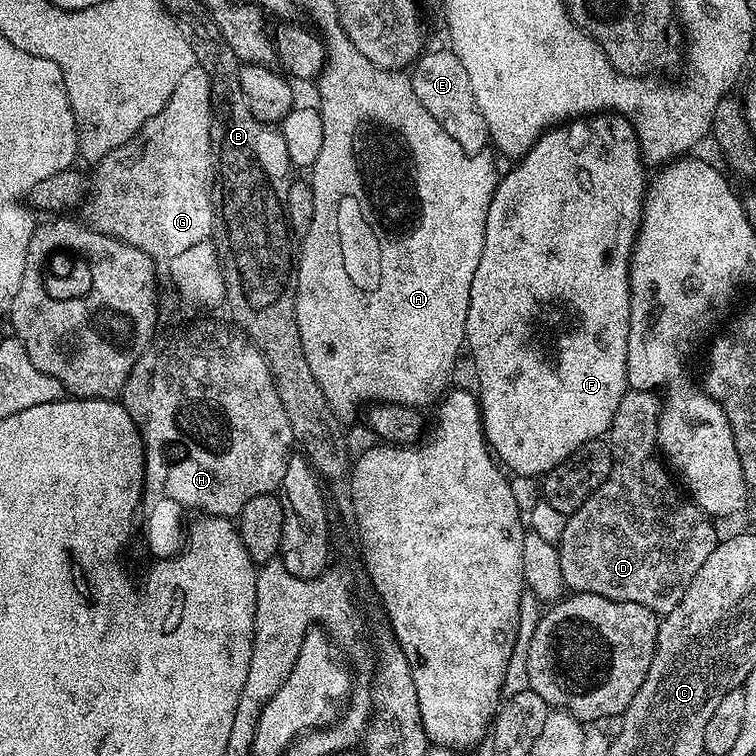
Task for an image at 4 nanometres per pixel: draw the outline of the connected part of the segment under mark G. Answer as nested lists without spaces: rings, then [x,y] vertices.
[[[193,66],[184,71],[182,82],[174,86],[174,94],[164,101],[158,114],[144,123],[125,144],[112,148],[95,161],[96,173],[90,176],[90,191],[82,204],[87,227],[142,250],[156,262],[171,262],[188,247],[209,239],[214,232],[214,196],[208,193],[210,165],[214,160],[211,125],[210,82],[199,66]]]

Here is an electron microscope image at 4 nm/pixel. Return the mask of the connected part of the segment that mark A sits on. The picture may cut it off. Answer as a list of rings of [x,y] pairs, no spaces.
[[[335,22],[325,26],[324,36],[322,44],[326,49],[326,67],[318,77],[322,151],[318,154],[318,162],[314,162],[310,170],[310,183],[314,190],[314,218],[310,222],[310,230],[303,233],[304,245],[298,248],[298,267],[294,272],[296,321],[298,334],[302,338],[302,350],[314,374],[314,382],[322,388],[322,394],[333,412],[343,414],[363,400],[376,400],[372,402],[380,404],[403,404],[406,408],[420,410],[423,404],[435,405],[445,395],[452,380],[452,368],[466,344],[470,282],[474,282],[474,270],[478,270],[478,261],[482,259],[486,242],[486,214],[490,210],[492,195],[496,192],[498,171],[488,154],[473,154],[462,150],[462,146],[458,146],[458,142],[454,142],[454,138],[450,138],[450,134],[446,134],[446,130],[442,130],[442,126],[430,118],[426,106],[416,100],[411,79],[407,75],[375,68]]]

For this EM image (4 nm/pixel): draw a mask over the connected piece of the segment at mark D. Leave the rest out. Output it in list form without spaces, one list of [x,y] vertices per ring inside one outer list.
[[[629,390],[624,393],[622,402],[618,404],[618,410],[614,414],[612,425],[608,431],[608,441],[612,450],[611,472],[606,482],[578,510],[572,512],[565,519],[563,538],[558,545],[560,549],[559,562],[562,564],[562,576],[565,587],[569,591],[573,593],[598,594],[600,597],[610,598],[612,601],[634,602],[636,605],[646,606],[658,616],[663,616],[674,609],[675,606],[678,606],[678,602],[682,600],[682,595],[689,589],[690,582],[694,580],[694,576],[698,574],[698,570],[702,568],[703,563],[706,562],[707,558],[719,544],[718,532],[713,517],[708,515],[707,512],[703,511],[699,505],[691,500],[691,497],[677,484],[671,471],[661,458],[659,440],[657,438],[657,426],[660,421],[661,407],[661,397],[655,391]]]

